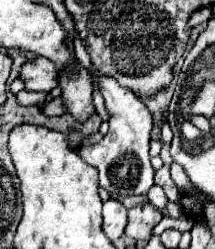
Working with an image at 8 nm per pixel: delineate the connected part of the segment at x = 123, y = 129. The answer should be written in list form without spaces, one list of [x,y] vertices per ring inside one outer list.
[[[98,76],[106,110],[108,110],[108,122],[110,130],[108,134],[92,146],[82,146],[80,156],[90,164],[96,166],[100,172],[100,188],[104,188],[110,194],[118,196],[134,196],[134,194],[148,194],[148,190],[154,186],[154,170],[150,164],[150,132],[154,128],[154,114],[146,108],[146,104],[128,88],[122,88],[116,80],[108,76]]]

